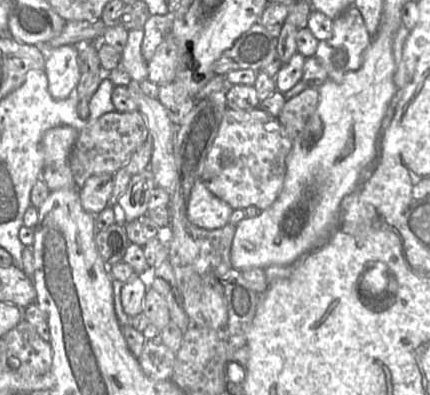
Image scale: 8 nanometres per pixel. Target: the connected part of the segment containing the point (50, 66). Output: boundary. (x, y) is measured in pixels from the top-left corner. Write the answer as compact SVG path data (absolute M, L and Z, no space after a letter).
M62 45L49 49L46 52L44 71L48 77L48 90L51 96L56 100L68 98L76 91L81 76L76 45Z

